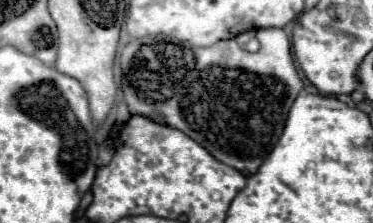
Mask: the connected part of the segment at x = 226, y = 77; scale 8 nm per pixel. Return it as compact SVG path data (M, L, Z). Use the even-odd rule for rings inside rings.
M259 29L257 37L261 43L257 53L241 49L235 39L217 41L211 47L193 47L191 43L183 43L169 35L131 41L121 51L121 85L129 111L183 131L201 143L215 159L239 169L247 177L253 175L279 141L291 103L303 89L303 81L299 79L291 59L291 47L285 31Z

